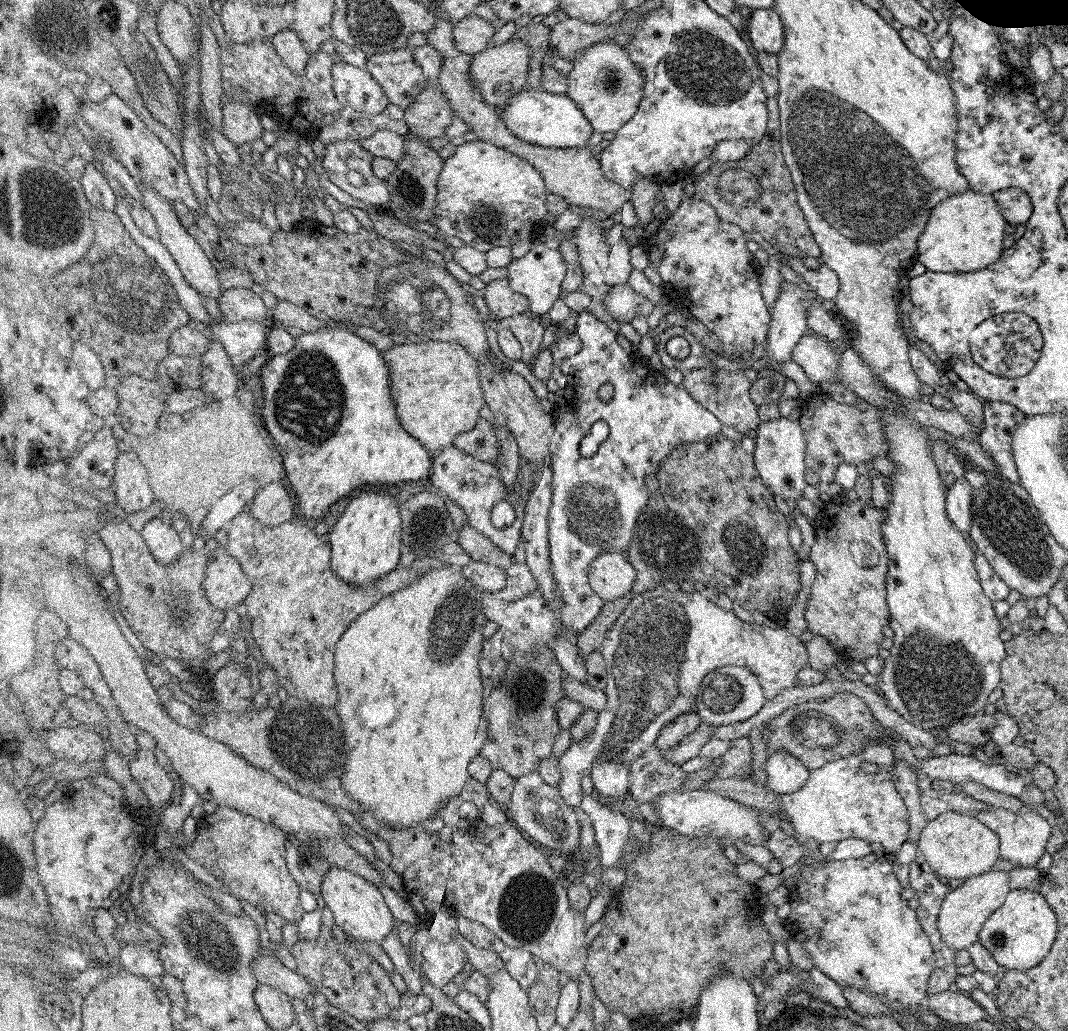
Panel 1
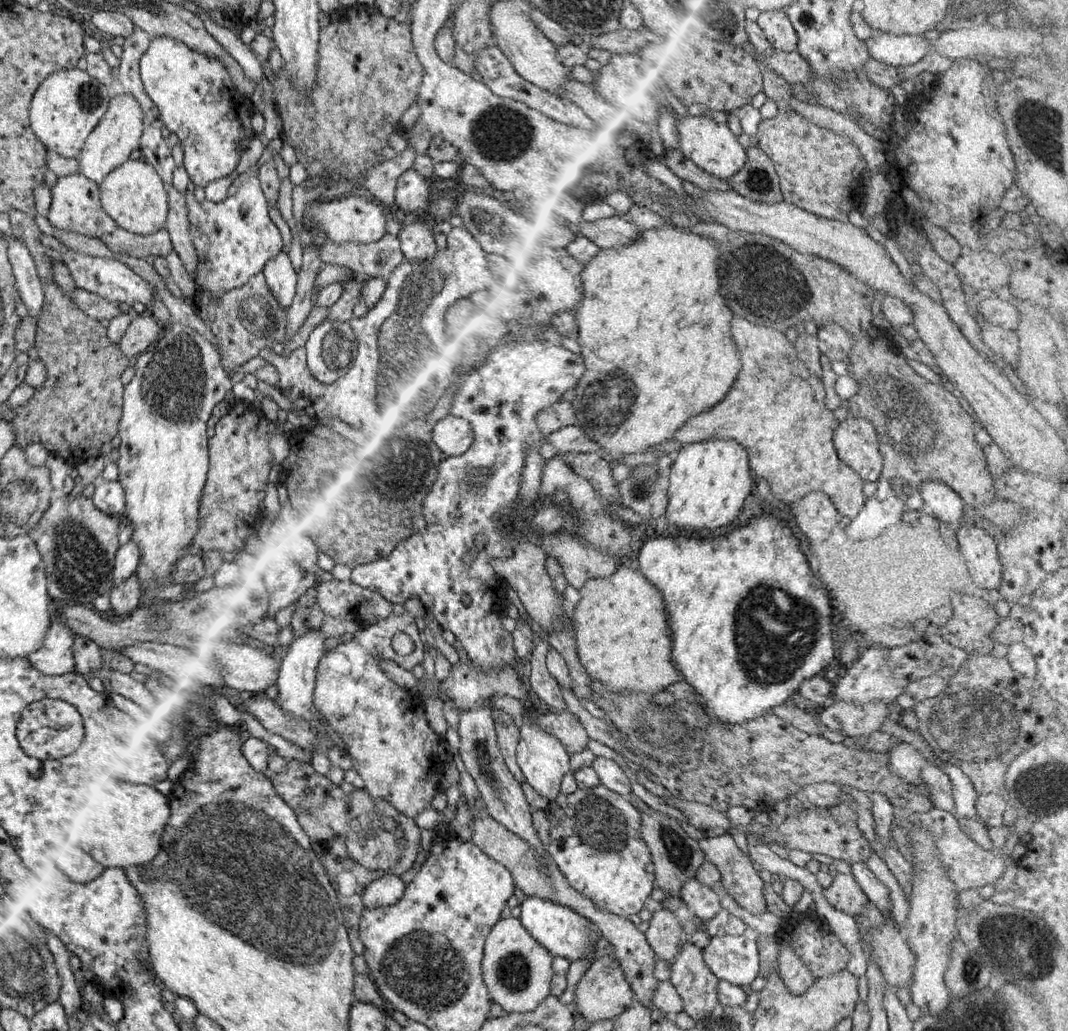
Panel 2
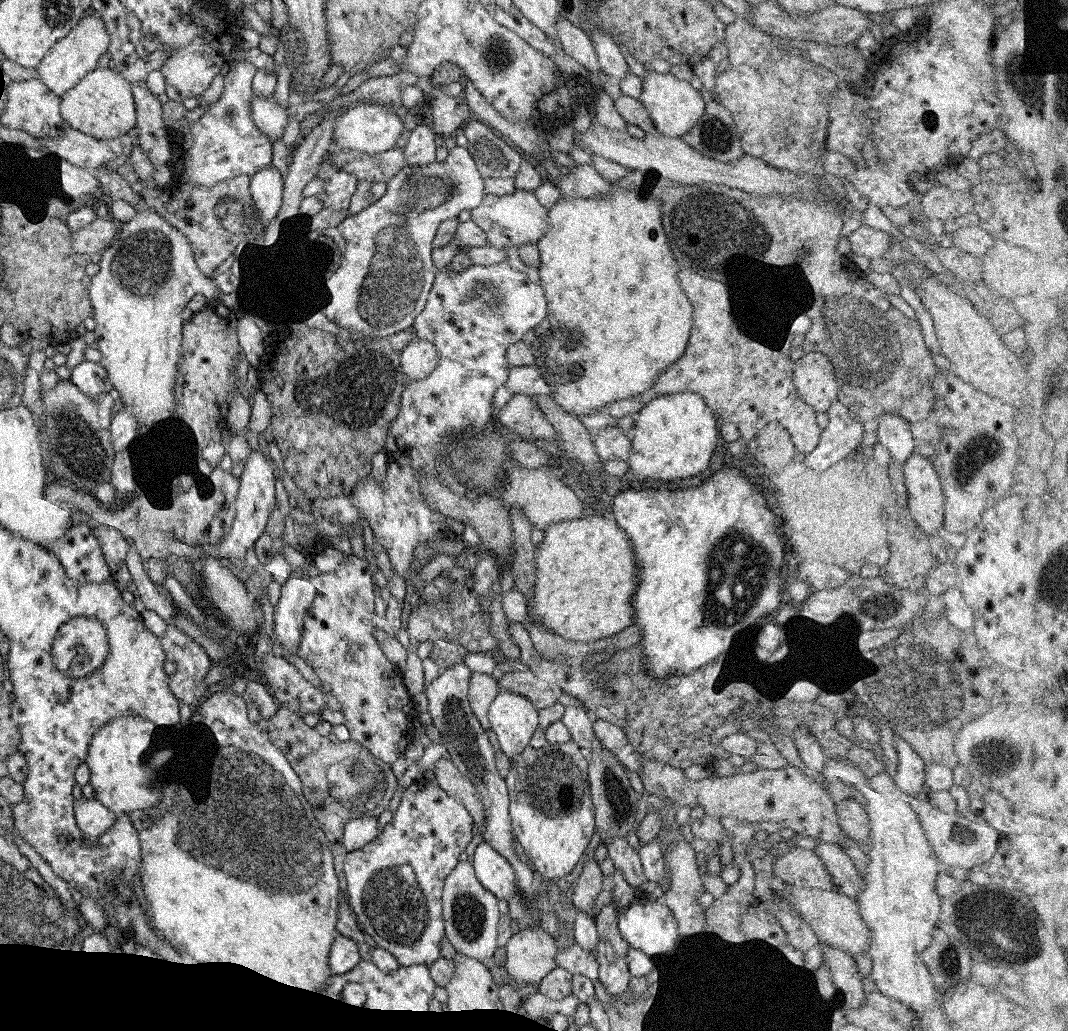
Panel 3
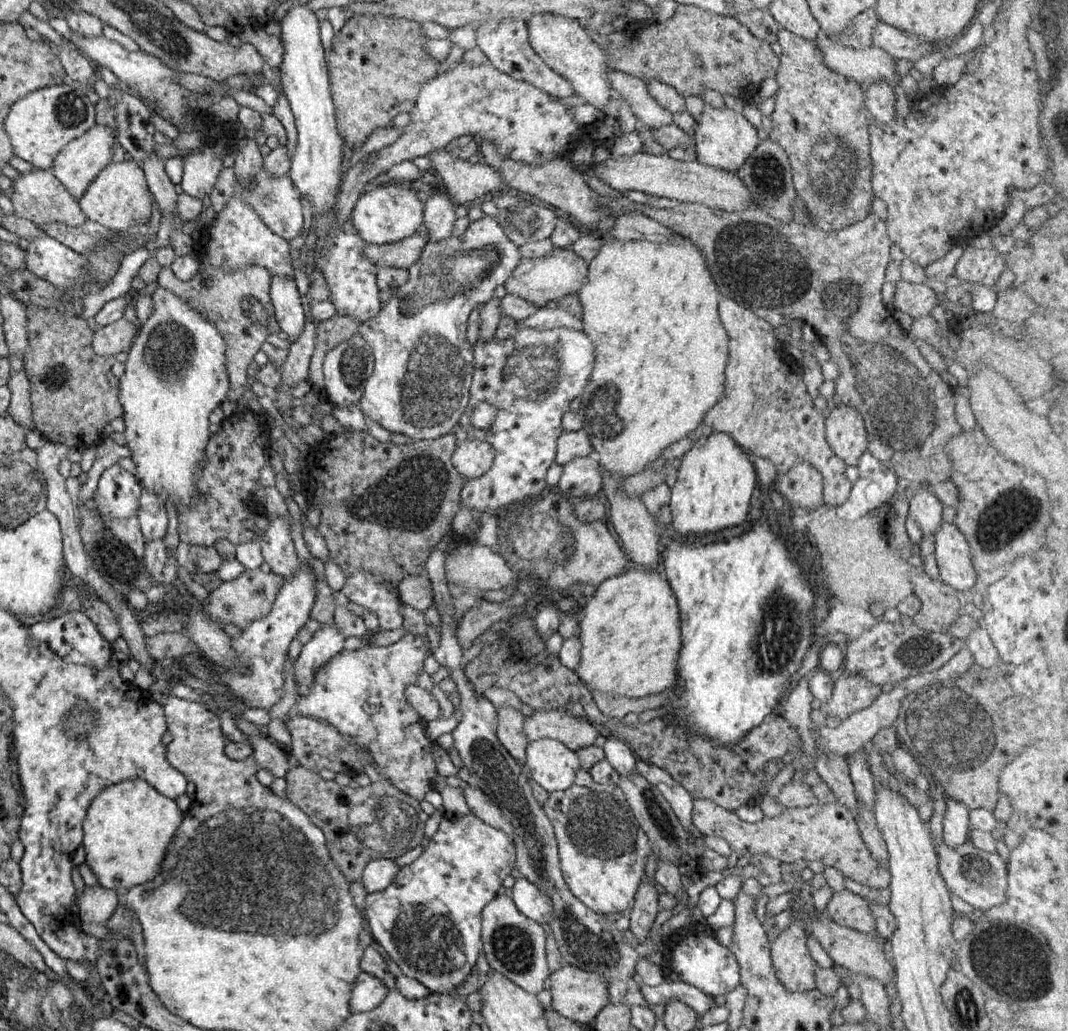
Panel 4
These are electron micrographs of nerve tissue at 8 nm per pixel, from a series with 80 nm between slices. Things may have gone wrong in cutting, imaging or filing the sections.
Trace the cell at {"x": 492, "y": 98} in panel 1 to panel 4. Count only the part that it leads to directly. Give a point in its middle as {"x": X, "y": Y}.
{"x": 578, "y": 995}

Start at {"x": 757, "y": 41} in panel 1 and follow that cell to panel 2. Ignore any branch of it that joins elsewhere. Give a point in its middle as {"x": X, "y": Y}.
{"x": 368, "y": 1022}

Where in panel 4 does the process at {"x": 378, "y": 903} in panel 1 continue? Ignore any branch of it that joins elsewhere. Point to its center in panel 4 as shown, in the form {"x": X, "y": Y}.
{"x": 724, "y": 138}

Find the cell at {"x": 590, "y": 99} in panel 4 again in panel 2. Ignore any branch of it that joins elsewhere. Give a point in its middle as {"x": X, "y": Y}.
{"x": 535, "y": 57}

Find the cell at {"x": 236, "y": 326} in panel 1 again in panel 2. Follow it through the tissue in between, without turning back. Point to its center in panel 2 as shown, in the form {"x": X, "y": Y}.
{"x": 876, "y": 680}

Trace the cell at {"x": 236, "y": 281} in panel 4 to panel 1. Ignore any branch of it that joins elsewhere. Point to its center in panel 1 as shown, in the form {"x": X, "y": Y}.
{"x": 817, "y": 732}

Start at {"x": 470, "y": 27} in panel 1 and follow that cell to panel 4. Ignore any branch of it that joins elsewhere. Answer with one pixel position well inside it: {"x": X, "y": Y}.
{"x": 615, "y": 1020}

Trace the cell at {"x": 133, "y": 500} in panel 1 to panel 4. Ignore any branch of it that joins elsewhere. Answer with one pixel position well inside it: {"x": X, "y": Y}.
{"x": 956, "y": 567}

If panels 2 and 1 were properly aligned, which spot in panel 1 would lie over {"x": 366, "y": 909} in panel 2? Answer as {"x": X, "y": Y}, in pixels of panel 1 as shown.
{"x": 761, "y": 137}

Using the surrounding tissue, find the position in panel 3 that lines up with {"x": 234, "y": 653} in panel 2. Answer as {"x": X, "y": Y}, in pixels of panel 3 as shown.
{"x": 238, "y": 591}

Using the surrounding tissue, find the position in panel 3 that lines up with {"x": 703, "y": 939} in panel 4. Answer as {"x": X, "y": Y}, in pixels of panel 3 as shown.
{"x": 640, "y": 899}

